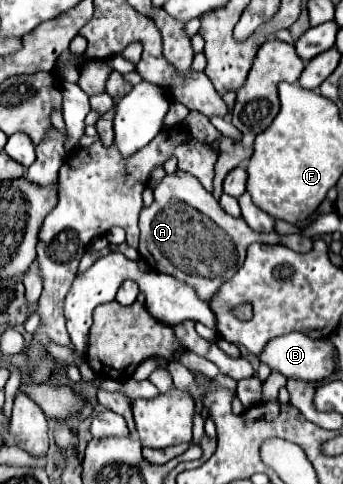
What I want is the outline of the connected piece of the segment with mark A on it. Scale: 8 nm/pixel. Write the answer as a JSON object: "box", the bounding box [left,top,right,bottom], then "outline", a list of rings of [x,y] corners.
{"box":[139,171,313,303],"outline":[[[183,171],[165,175],[153,189],[155,199],[141,211],[139,229],[139,255],[151,269],[167,273],[179,281],[185,281],[195,289],[199,299],[209,303],[223,281],[231,279],[245,261],[245,251],[251,243],[279,243],[299,253],[311,251],[313,239],[305,235],[279,235],[279,233],[257,233],[247,227],[243,219],[225,215],[219,203],[213,199],[203,185]]]}

